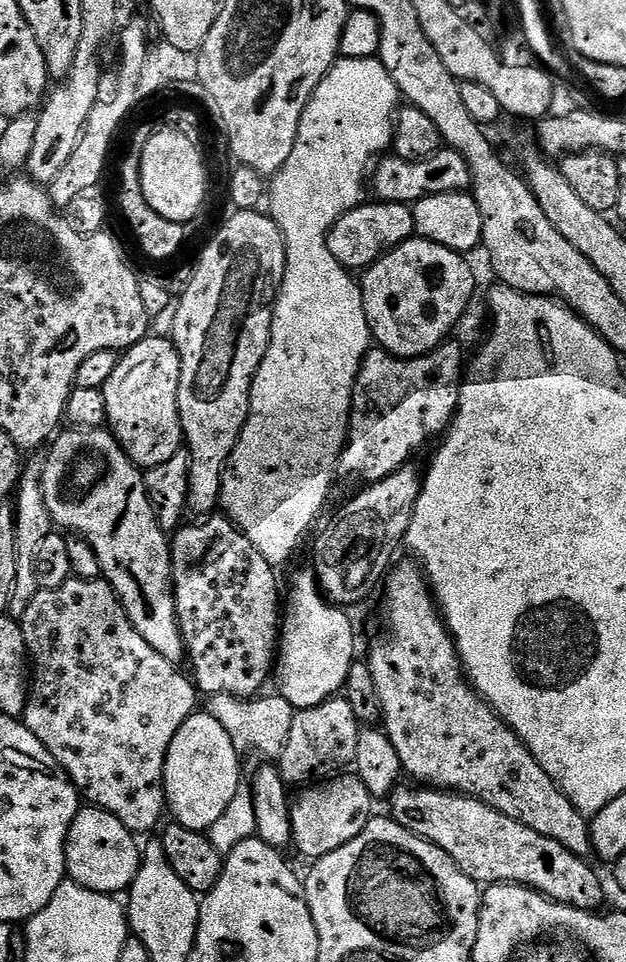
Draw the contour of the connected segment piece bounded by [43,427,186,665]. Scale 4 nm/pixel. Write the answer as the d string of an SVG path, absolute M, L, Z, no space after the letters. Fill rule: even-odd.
M73 427L68 431L72 432L61 431L51 441L47 449L48 458L43 463L44 496L52 519L61 529L69 528L64 530L87 540L98 554L103 579L118 594L138 634L142 634L142 638L146 638L146 642L150 642L162 658L179 665L185 659L186 649L184 635L180 632L180 619L176 614L176 595L172 592L172 549L169 537L164 537L160 529L162 520L148 491L145 473L137 468L107 427Z

